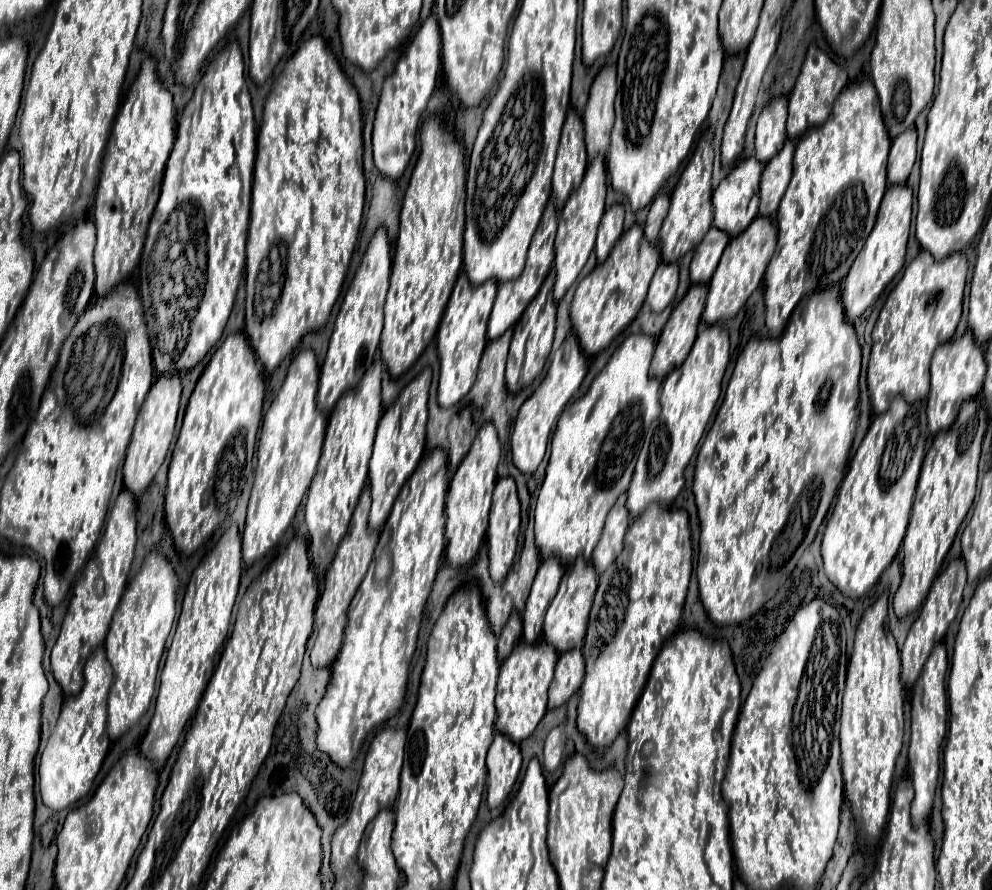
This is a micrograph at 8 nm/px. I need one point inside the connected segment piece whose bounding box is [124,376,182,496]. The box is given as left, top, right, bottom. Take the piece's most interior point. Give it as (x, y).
(154, 430)

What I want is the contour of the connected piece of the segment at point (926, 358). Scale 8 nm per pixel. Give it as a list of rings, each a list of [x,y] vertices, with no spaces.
[[[922,250],[904,270],[902,280],[896,284],[896,288],[888,294],[888,300],[878,316],[878,322],[872,330],[872,354],[868,362],[868,390],[870,390],[870,402],[874,414],[882,414],[888,410],[890,402],[900,394],[906,398],[906,402],[916,402],[928,396],[930,392],[930,360],[934,350],[948,342],[962,316],[962,298],[964,298],[964,286],[968,276],[968,260],[964,252],[950,254],[946,260],[936,262],[928,250]]]

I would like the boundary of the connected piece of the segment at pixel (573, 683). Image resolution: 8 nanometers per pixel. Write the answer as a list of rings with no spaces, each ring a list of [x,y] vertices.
[[[576,646],[574,650],[568,650],[566,654],[560,654],[554,680],[548,690],[548,708],[558,708],[568,702],[568,698],[578,692],[580,684],[584,680],[584,658],[582,648]]]

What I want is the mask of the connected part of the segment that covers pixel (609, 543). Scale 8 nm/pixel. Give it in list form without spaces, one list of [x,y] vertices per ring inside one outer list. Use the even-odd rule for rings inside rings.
[[[622,494],[622,496],[618,498],[618,502],[612,506],[612,510],[608,512],[602,538],[600,538],[600,542],[596,544],[596,548],[594,548],[592,562],[594,562],[594,568],[598,570],[598,574],[604,574],[604,570],[606,570],[606,568],[618,558],[618,554],[622,552],[624,534],[626,534],[628,524],[630,524],[630,516],[628,516],[628,510],[626,510],[624,502],[626,502],[626,494]]]

